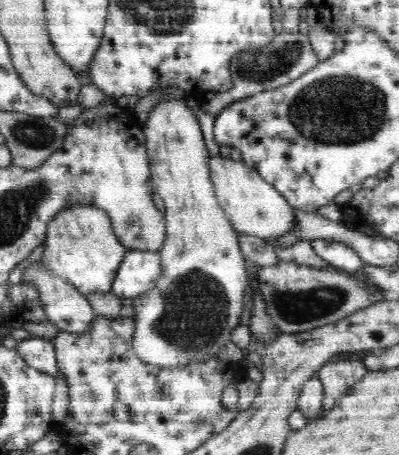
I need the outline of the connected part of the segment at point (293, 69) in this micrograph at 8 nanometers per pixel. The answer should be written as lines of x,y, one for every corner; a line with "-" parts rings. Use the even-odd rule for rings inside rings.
305,29
297,33
282,31
280,34
276,34
268,45
262,45
256,49
252,47
248,51
239,51
230,61
232,89
218,93
211,100
206,100
203,109
208,115
217,116
224,107
228,107
233,101
261,91
282,87
293,79
298,79
300,75
304,75
304,72
312,69
318,62
310,53

